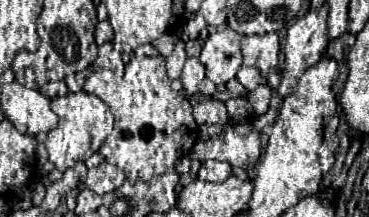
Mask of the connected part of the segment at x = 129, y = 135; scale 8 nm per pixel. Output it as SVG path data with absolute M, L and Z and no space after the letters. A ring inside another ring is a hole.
M135 57L125 75L117 83L115 73L109 69L95 71L85 81L85 91L105 101L115 115L115 127L103 141L101 153L105 161L119 163L127 179L151 181L155 175L163 175L175 167L175 161L185 155L185 149L199 139L197 123L191 115L191 103L187 97L171 89L171 79L165 73L163 57Z

